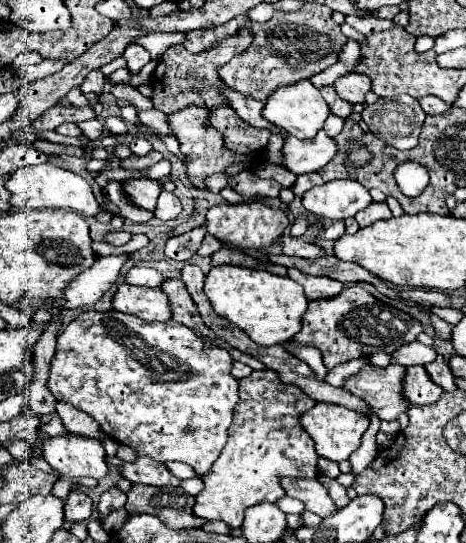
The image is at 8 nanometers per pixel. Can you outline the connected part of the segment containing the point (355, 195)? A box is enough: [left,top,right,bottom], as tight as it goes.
[303,180,371,220]

